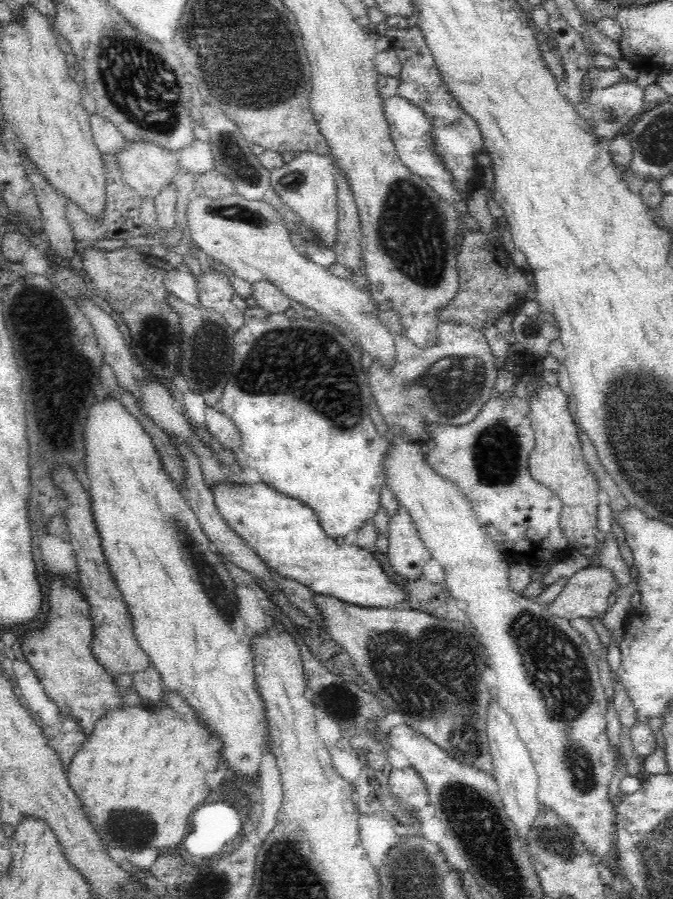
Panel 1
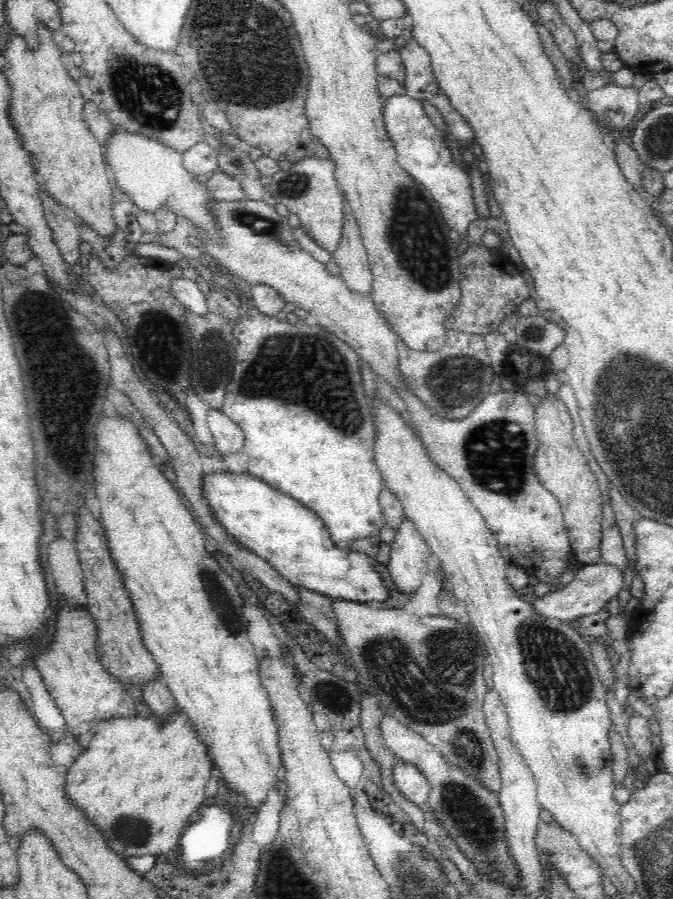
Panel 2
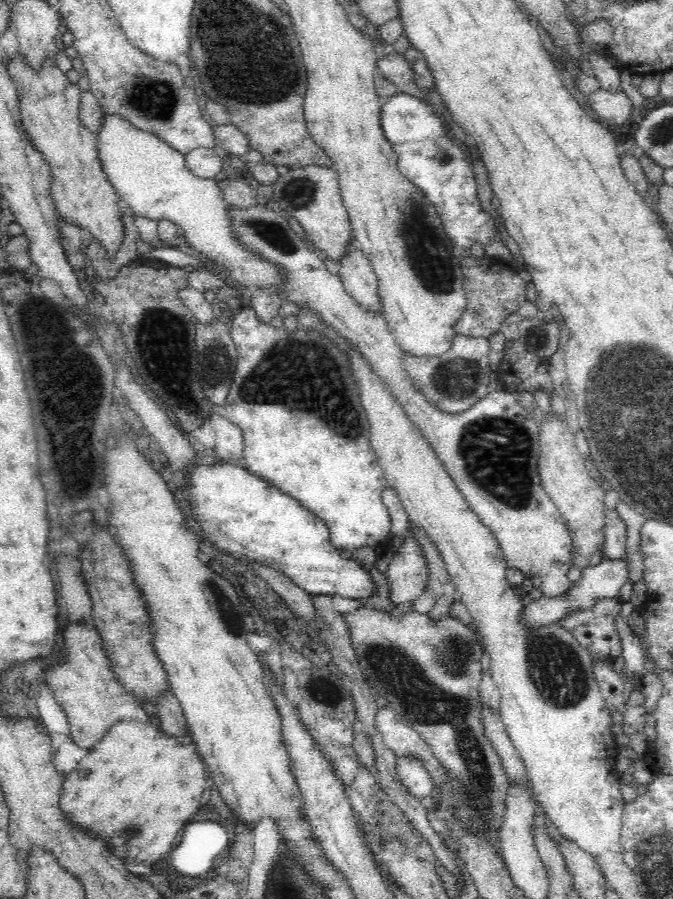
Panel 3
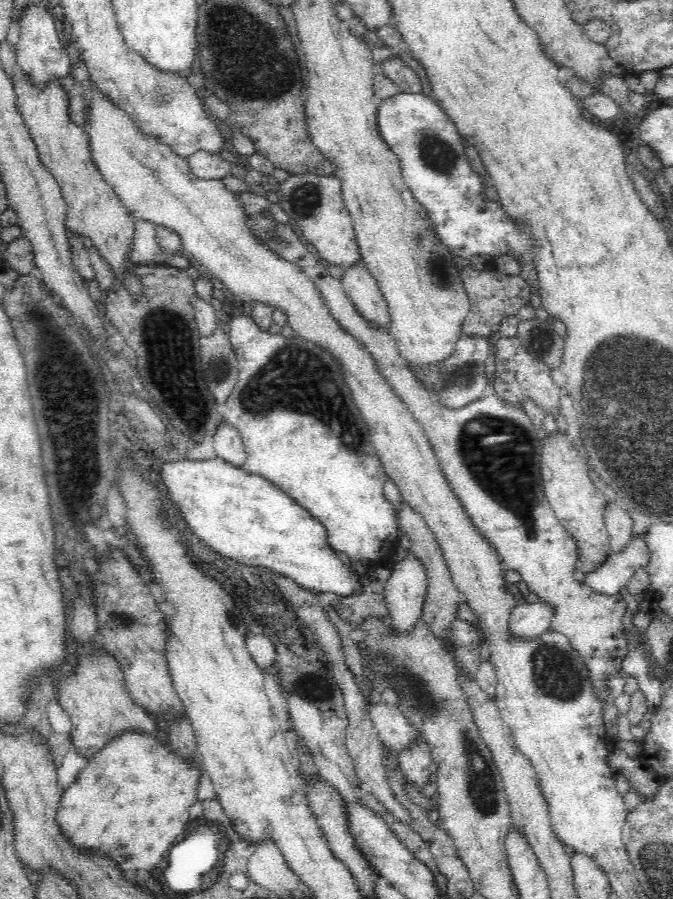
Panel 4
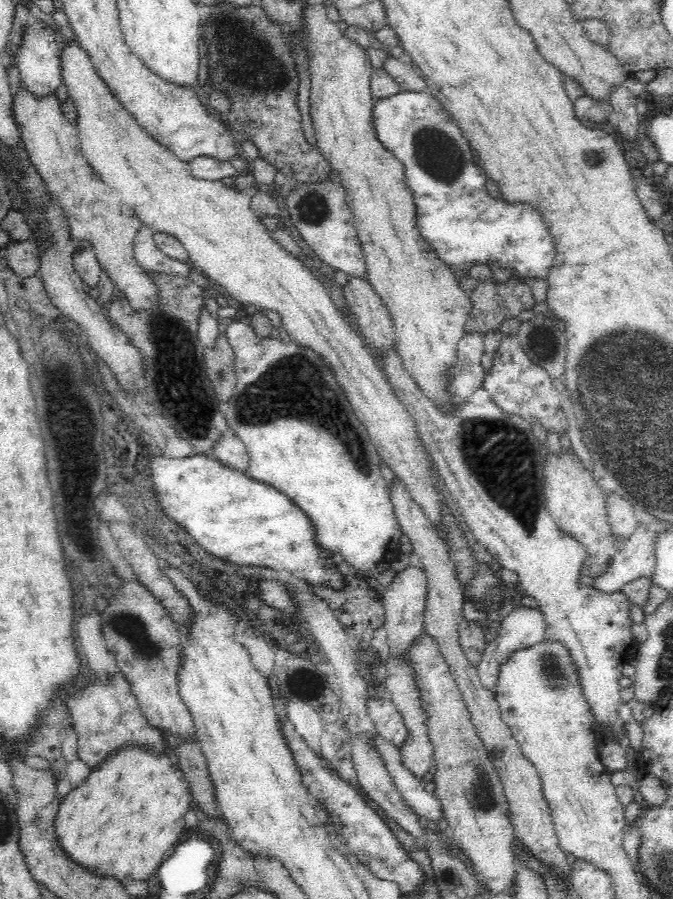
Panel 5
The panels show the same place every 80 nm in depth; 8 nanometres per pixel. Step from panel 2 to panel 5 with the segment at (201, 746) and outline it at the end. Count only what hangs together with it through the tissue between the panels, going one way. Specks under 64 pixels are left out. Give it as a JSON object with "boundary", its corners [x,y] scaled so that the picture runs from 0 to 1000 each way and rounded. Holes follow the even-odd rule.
{"boundary":[[[183,830],[178,839],[165,839],[149,854],[137,857],[140,859],[131,862],[131,868],[107,878],[89,893],[79,917],[86,939],[117,962],[129,967],[143,966],[146,972],[169,979],[196,977],[198,980],[211,980],[229,977],[236,963],[270,933],[273,908],[287,895],[279,869],[270,865],[264,854],[241,848],[235,839],[202,830]]]}

